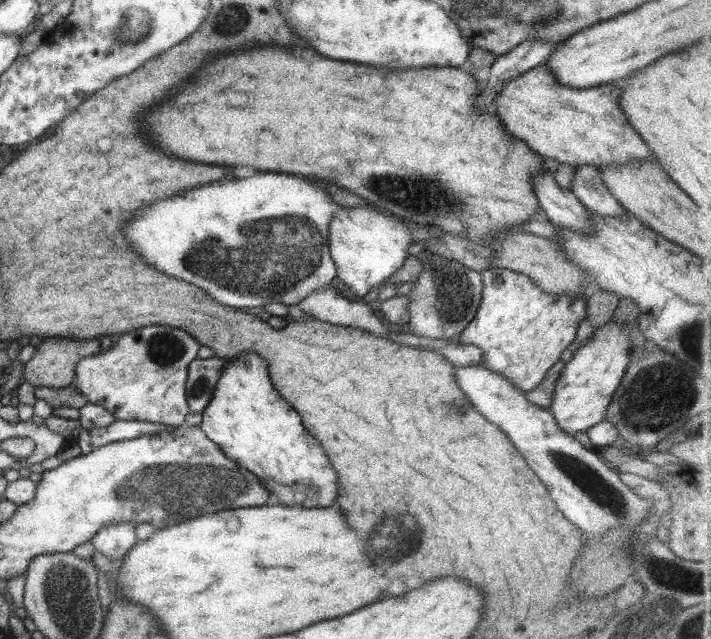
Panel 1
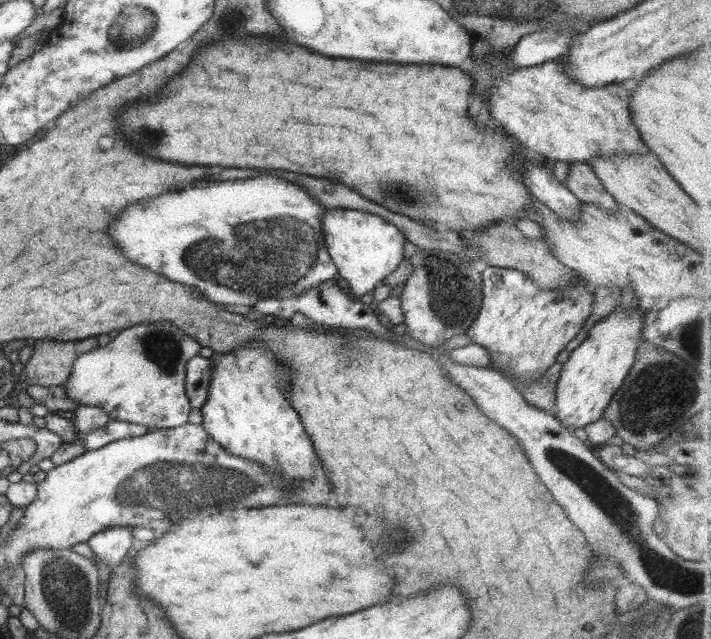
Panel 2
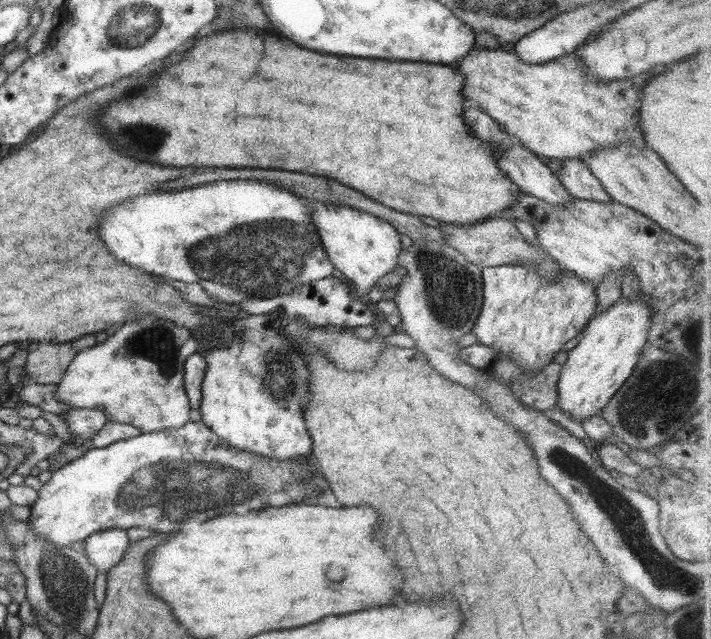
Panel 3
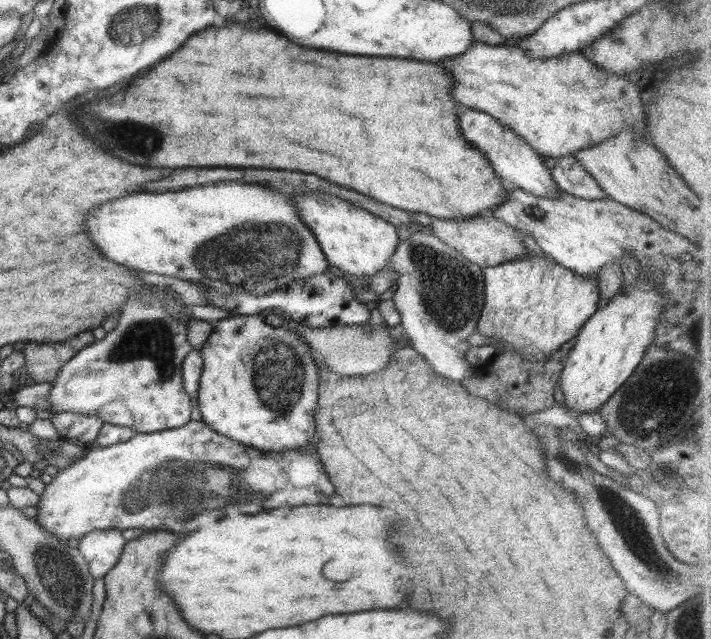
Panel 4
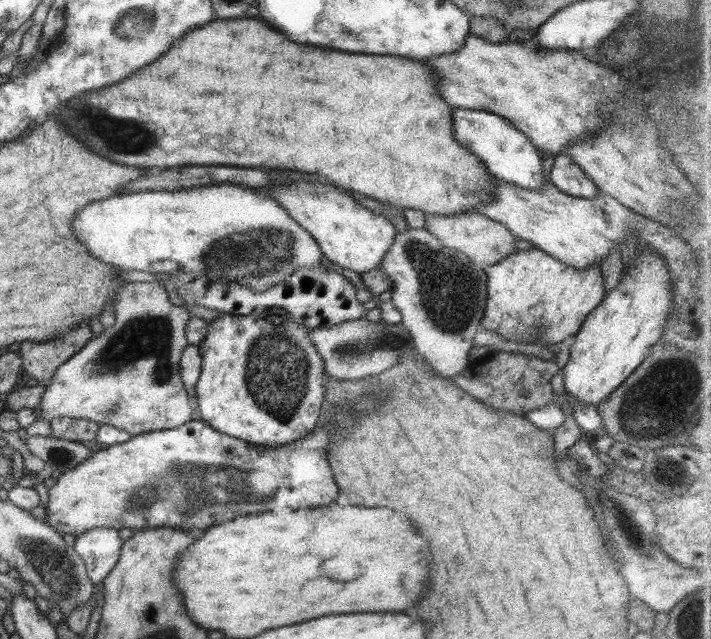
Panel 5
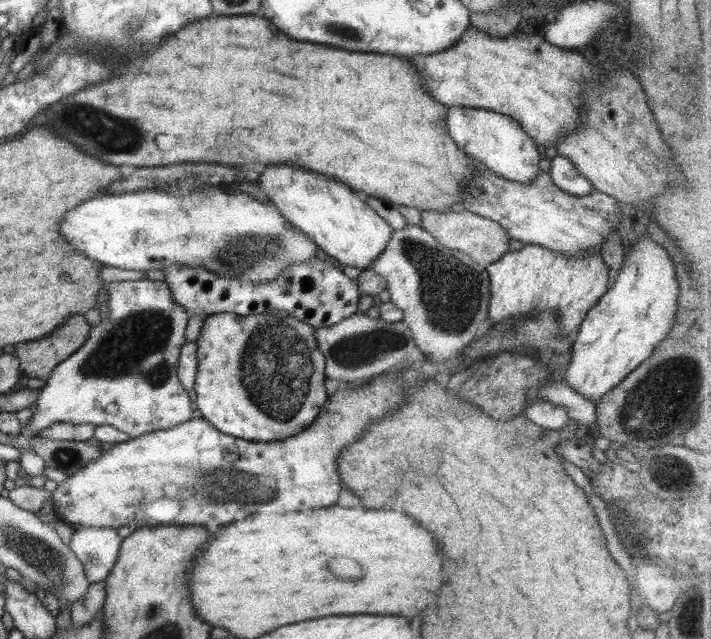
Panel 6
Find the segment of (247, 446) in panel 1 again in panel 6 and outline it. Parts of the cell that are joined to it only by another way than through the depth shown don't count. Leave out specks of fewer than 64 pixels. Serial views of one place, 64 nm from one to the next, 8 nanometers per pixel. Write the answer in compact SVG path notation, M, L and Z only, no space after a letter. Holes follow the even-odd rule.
M270 312L248 316L219 313L205 316L203 325L200 337L194 342L197 345L198 355L198 372L194 387L194 397L197 400L195 408L202 411L202 418L210 422L214 428L234 438L241 438L250 442L273 442L274 440L282 440L282 438L290 438L290 436L306 430L306 426L310 426L320 416L322 408L327 402L326 398L328 398L326 388L324 387L326 378L325 358L320 349L317 348L315 340L316 330L310 327L310 324L304 324L302 320L298 320L294 316L283 312Z

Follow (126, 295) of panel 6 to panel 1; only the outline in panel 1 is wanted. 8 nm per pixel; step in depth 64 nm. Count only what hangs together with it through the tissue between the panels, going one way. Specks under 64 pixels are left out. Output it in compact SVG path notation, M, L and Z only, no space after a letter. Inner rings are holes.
M152 324L122 335L110 350L90 354L76 364L78 393L86 396L88 404L102 406L118 420L153 422L170 427L186 425L186 415L190 412L186 401L188 366L198 356L201 345L186 332L167 325Z

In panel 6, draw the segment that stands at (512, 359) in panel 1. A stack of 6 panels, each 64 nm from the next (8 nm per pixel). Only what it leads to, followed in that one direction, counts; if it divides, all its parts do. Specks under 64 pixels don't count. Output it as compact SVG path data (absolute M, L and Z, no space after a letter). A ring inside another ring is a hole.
M526 245L517 251L508 252L485 267L489 275L491 293L488 321L492 325L509 325L509 328L512 328L518 325L515 324L516 322L532 318L534 314L540 312L550 311L558 318L558 324L560 324L558 335L568 336L579 330L583 318L587 317L587 312L598 304L609 289L609 275L605 264L601 250L582 252L582 258L580 256L566 258L562 254L538 245Z

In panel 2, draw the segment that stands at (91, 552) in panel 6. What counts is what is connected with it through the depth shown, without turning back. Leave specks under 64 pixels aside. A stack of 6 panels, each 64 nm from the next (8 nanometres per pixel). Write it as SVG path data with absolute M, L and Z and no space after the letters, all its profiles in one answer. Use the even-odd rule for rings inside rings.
M117 526L94 534L87 543L94 552L95 562L103 561L115 568L129 556L132 540L132 527Z

